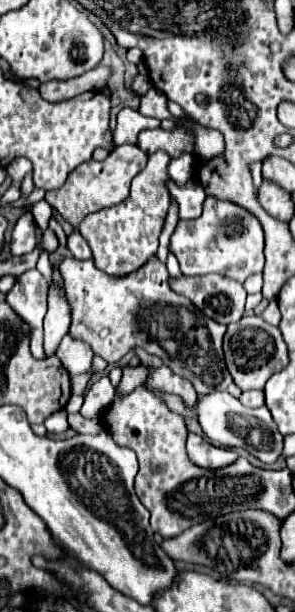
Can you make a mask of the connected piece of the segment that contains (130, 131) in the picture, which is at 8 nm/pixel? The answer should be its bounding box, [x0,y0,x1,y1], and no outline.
[114,109,160,145]

